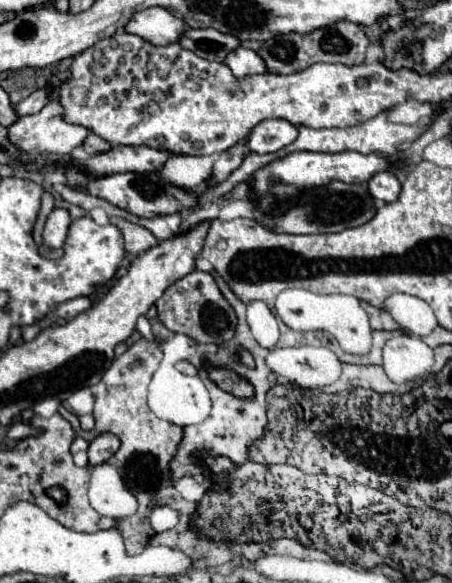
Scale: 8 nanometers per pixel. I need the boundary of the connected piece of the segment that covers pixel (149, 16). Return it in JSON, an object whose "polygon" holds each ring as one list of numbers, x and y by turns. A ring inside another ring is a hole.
{"polygon":[[147,7,143,11,133,13,129,23,125,25,125,31,153,45,169,45,179,39,183,27,183,21,173,17,167,9]]}

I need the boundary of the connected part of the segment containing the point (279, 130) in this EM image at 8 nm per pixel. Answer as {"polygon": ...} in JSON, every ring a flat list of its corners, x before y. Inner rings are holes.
{"polygon":[[265,119,253,127,247,147,255,153,273,153,297,139,297,127,281,119]]}

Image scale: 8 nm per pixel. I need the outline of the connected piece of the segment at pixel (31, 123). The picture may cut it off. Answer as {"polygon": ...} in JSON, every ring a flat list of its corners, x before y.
{"polygon":[[56,99,49,101,39,113,25,115,25,117,21,117,17,123,13,123,9,127,9,139,21,151,31,153,35,159,37,157,61,157,61,155,69,155,73,149,83,145,83,141,87,139,89,133,91,133,89,129,65,121,63,107,61,107,61,103]]}

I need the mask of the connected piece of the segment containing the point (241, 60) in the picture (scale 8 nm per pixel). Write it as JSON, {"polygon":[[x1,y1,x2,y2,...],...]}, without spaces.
{"polygon":[[237,47,235,51,227,53,227,57,223,59,223,65,227,65,235,77,265,73,265,63,261,61,261,57,257,57,255,51,245,47]]}

